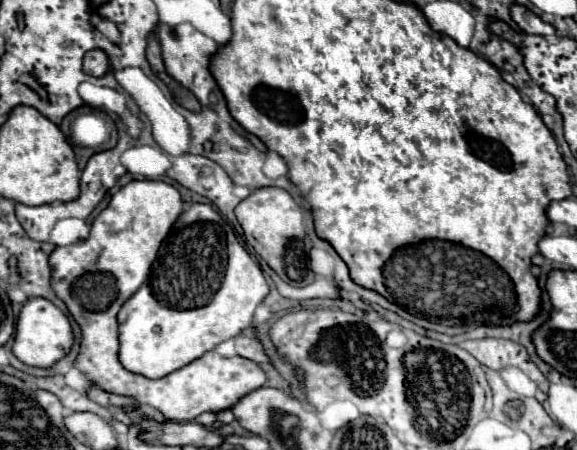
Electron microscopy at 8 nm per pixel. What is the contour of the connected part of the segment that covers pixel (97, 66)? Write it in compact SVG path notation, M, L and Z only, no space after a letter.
M89 50L83 56L83 70L89 76L103 76L109 70L109 58L103 50Z

